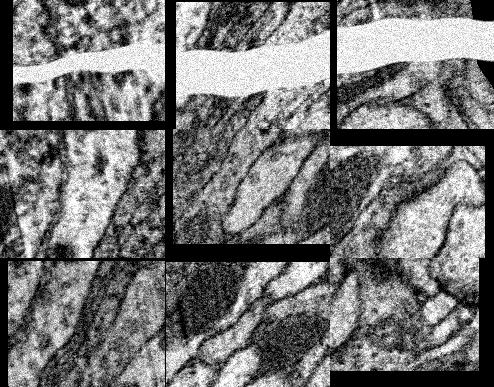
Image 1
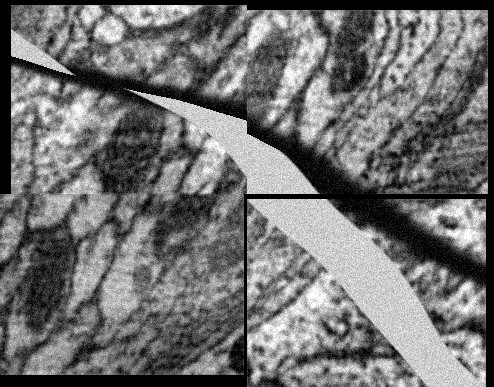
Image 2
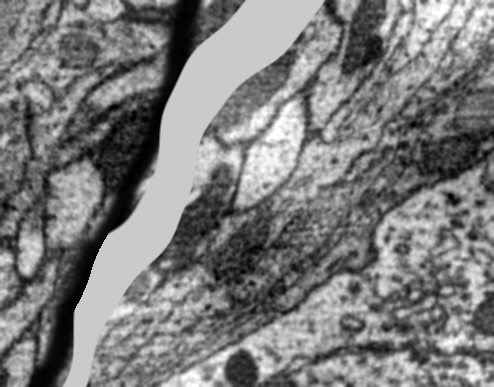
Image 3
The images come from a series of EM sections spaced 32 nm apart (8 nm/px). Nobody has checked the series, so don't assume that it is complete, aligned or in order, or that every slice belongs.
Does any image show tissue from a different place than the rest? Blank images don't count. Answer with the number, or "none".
none

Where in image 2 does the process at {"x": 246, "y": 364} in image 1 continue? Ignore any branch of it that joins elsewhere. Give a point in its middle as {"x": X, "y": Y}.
{"x": 92, "y": 212}

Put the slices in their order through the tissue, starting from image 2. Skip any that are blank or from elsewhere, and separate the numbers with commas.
2, 3, 1

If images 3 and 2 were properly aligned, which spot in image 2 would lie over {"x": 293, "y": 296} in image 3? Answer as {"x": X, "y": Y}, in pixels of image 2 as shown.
{"x": 285, "y": 295}

